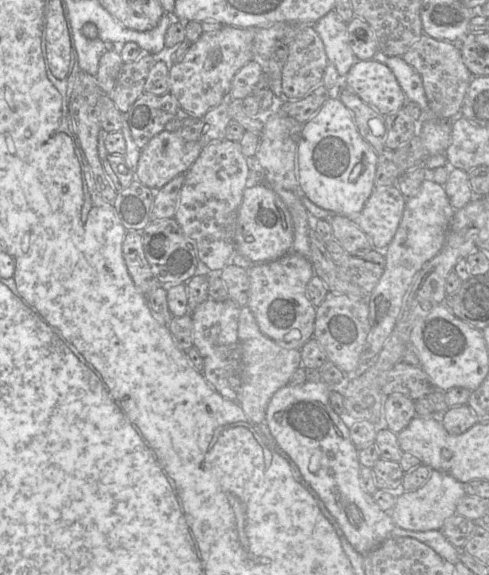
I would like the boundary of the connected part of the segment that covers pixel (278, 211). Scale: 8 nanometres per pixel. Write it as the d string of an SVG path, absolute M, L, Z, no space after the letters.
M249 184L237 215L236 251L253 263L270 262L291 252L293 242L292 217L279 195L267 184Z

